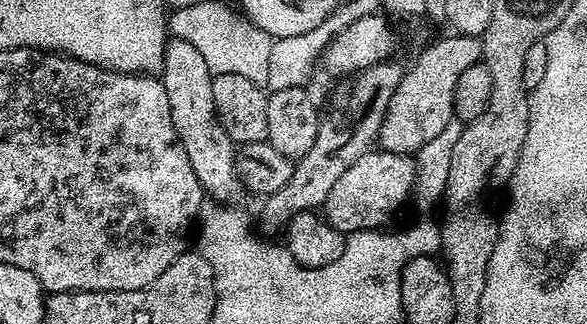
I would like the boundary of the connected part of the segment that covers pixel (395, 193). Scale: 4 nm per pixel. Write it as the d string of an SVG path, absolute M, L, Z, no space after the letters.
M373 148L368 153L358 156L358 160L354 160L354 164L350 164L350 168L346 168L346 172L342 172L342 176L335 181L334 188L330 188L330 196L326 196L326 200L324 201L322 217L338 233L345 236L351 236L351 234L359 230L378 230L387 227L391 223L388 221L391 220L392 213L407 198L409 201L417 181L418 166L409 155L395 154L394 152L386 152L379 148Z

